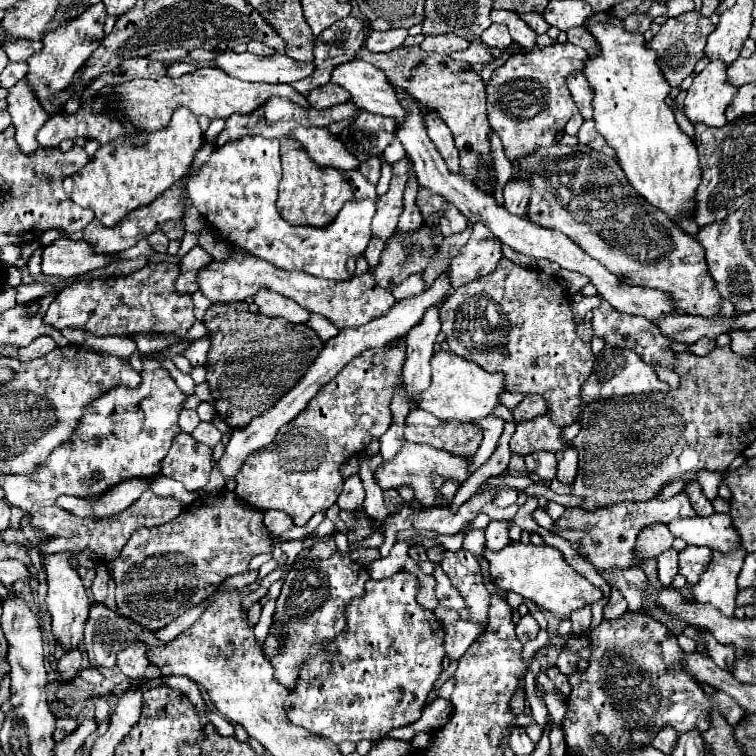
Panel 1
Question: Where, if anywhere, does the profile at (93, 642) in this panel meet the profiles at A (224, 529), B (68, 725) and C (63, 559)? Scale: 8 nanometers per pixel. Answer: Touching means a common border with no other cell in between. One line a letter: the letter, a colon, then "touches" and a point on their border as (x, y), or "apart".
A: touches (132, 620)
B: apart
C: touches (85, 623)

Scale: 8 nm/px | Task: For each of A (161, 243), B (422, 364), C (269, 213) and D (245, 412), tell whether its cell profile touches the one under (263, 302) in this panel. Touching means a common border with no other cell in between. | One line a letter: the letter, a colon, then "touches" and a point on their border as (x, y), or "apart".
A: apart
B: apart
C: apart
D: touches (282, 317)

